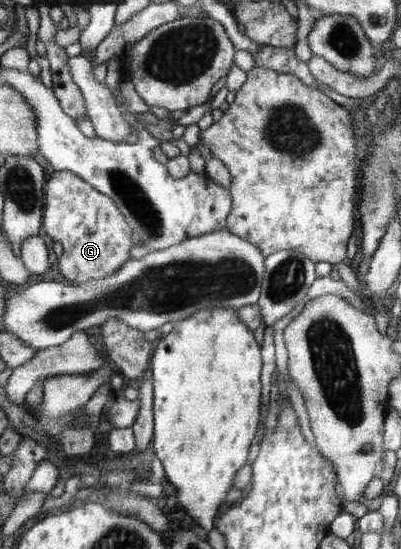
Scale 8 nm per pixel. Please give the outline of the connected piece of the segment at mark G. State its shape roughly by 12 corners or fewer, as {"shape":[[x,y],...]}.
{"shape":[[66,169],[45,183],[43,236],[63,278],[118,271],[134,247],[110,198]]}

